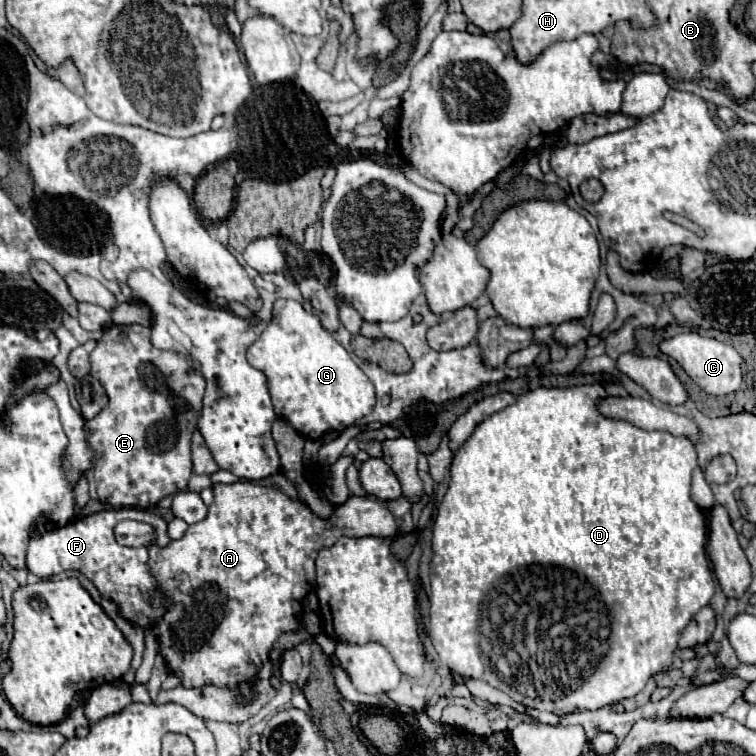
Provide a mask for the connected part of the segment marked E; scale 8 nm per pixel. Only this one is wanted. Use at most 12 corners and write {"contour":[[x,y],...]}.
{"contour":[[151,330],[91,352],[109,404],[85,422],[99,500],[185,490],[205,380]]}

